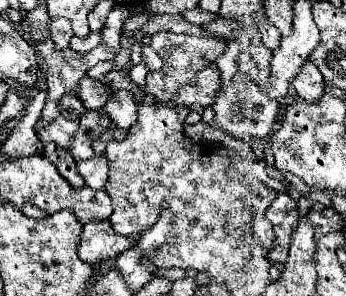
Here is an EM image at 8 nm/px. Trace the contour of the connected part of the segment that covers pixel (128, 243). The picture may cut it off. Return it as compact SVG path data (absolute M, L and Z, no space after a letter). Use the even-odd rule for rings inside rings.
M90 221L84 225L84 231L80 235L78 255L82 261L94 267L96 263L116 257L122 251L130 249L136 243L136 239L138 237L130 239L130 237L122 237L114 233L108 221Z

